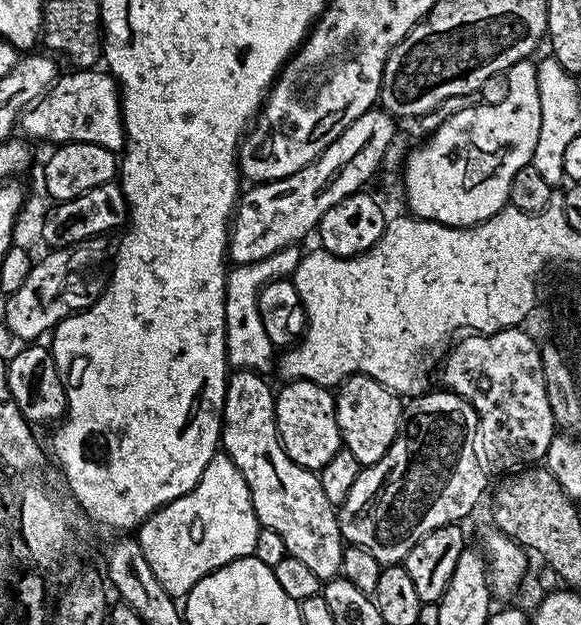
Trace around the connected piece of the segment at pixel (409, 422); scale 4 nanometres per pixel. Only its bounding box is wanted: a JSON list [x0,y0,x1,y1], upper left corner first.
[337,388,489,566]

